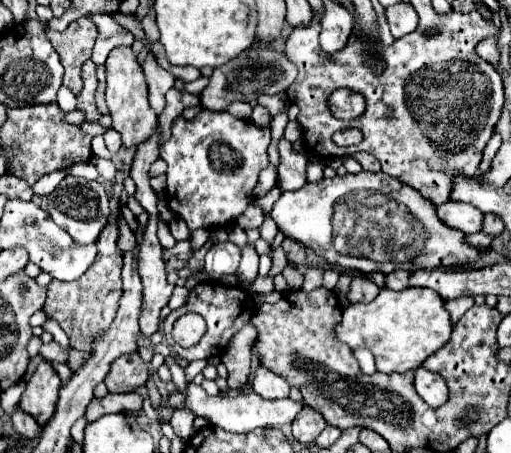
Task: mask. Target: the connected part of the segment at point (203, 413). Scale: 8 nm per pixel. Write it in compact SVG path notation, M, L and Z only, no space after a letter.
M189 383L185 391L173 391L169 397L167 397L167 403L169 407L175 411L175 409L187 409L191 413L195 413L197 417L205 417L211 425L215 427L221 427L221 429L227 429L231 433L249 433L253 429L259 429L259 427L281 427L281 425L289 425L295 415L301 411L301 403L295 403L291 399L281 399L281 401L265 401L263 397L259 397L257 393L251 393L251 395L245 395L245 397L225 397L225 395L217 395L217 397L211 397L205 393L203 387L195 385L195 383Z

